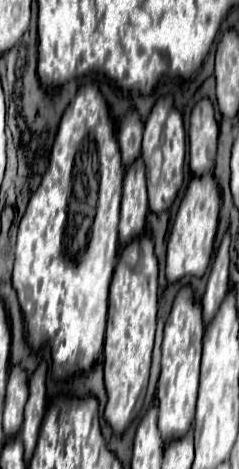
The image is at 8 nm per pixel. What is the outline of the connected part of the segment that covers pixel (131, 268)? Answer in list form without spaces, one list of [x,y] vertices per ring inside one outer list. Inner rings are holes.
[[[151,237],[135,239],[119,257],[109,293],[109,319],[105,337],[105,389],[109,401],[105,405],[105,419],[113,433],[119,437],[125,433],[129,423],[139,415],[149,383],[151,351],[155,341],[157,325],[157,257],[153,253]],[[133,257],[133,259],[131,259]],[[129,259],[129,261],[125,261]]]

